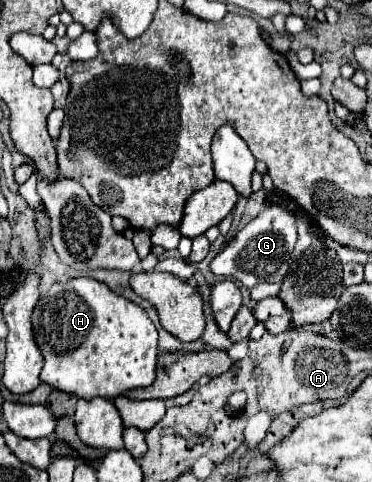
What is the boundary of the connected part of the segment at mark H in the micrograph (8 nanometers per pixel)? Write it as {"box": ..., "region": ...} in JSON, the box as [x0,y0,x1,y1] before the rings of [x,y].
{"box":[32,277,158,399],"region":[[[90,277],[70,279],[64,285],[54,283],[50,291],[40,297],[32,311],[32,331],[36,345],[44,355],[44,369],[40,381],[50,387],[72,393],[80,399],[116,399],[124,391],[136,387],[148,387],[156,379],[156,357],[158,357],[158,331],[148,319],[146,311],[132,301],[108,291],[104,283]]]}

